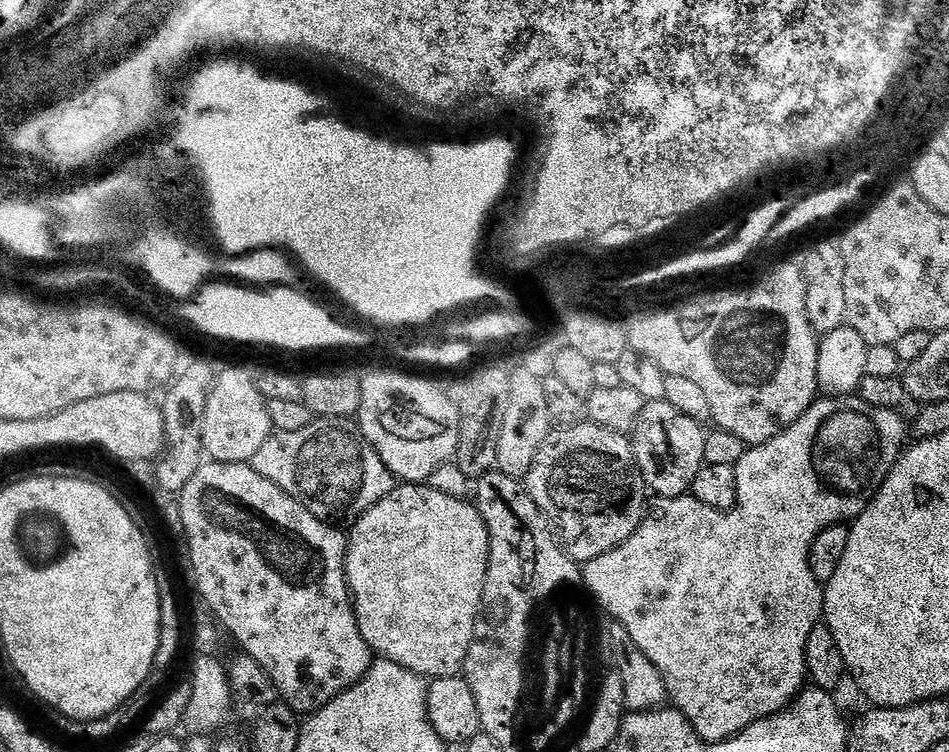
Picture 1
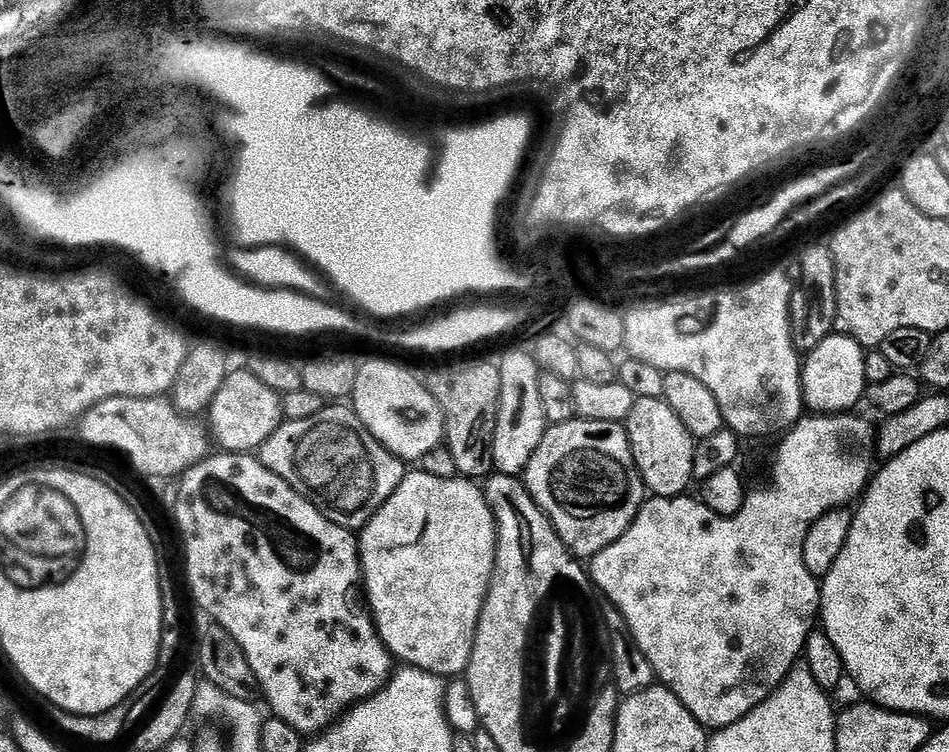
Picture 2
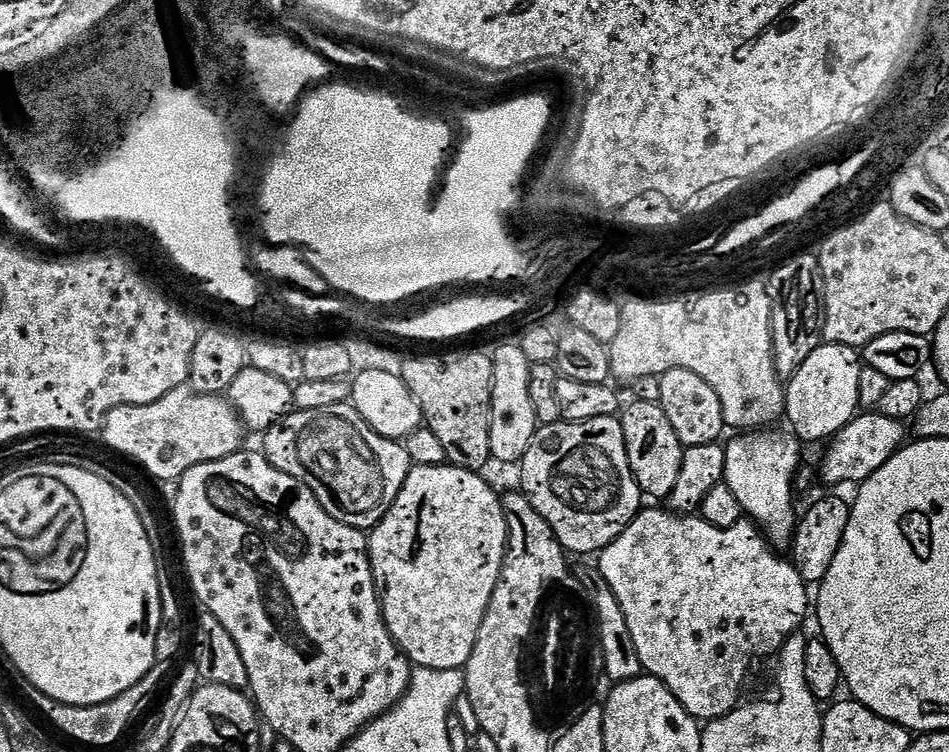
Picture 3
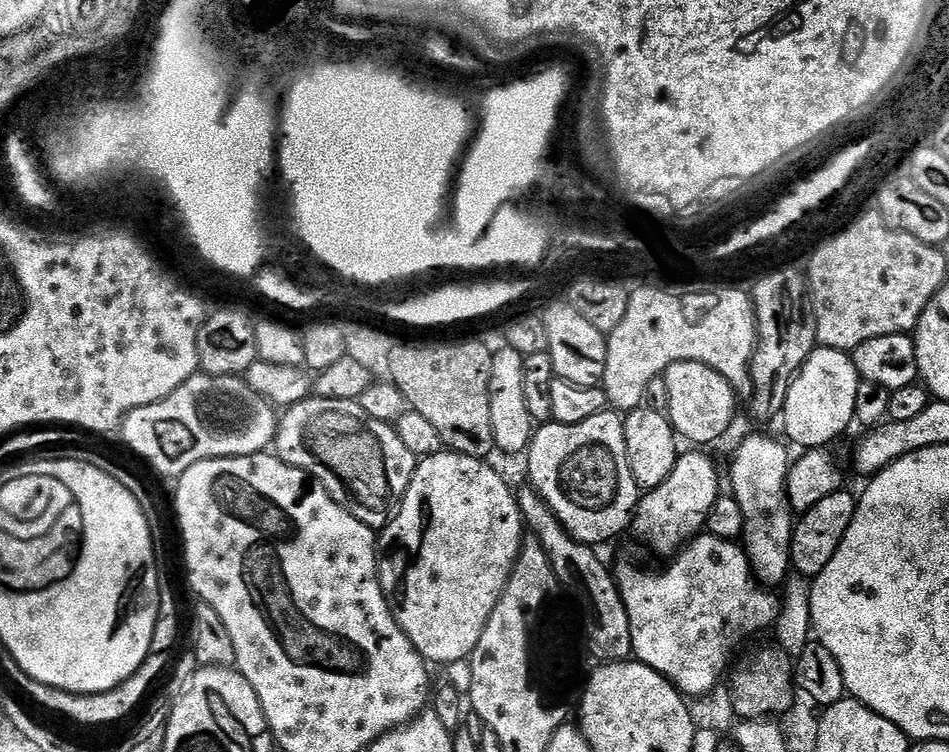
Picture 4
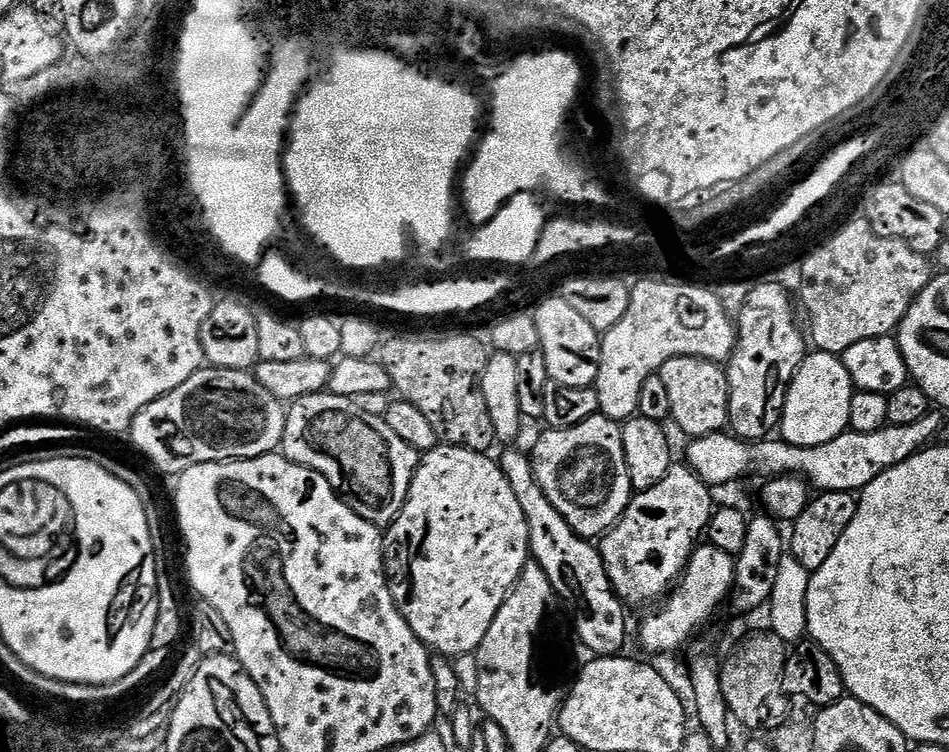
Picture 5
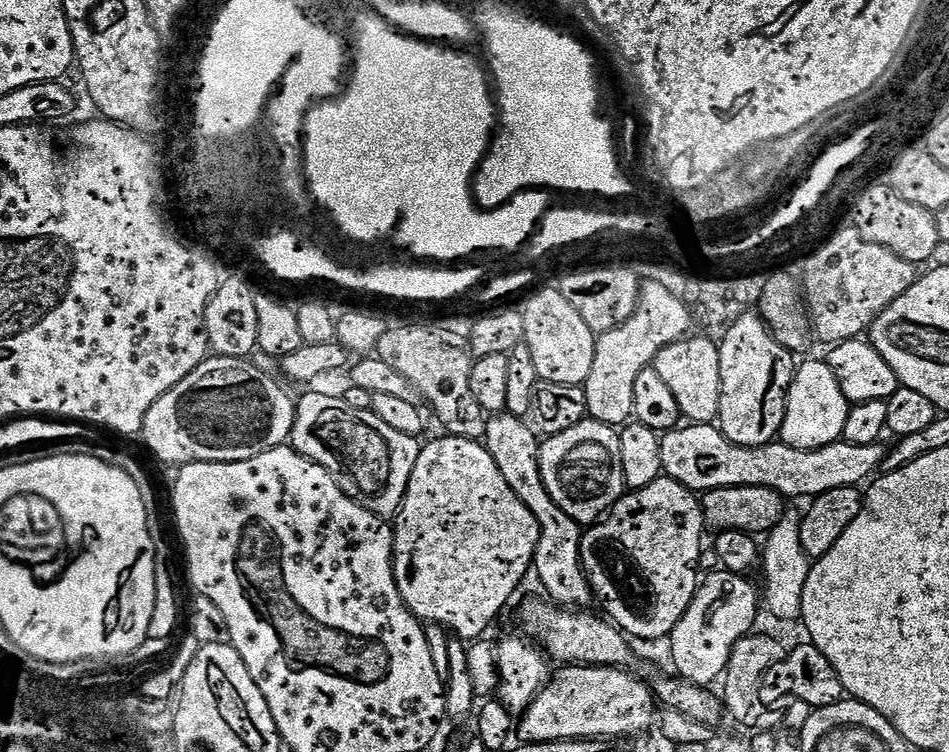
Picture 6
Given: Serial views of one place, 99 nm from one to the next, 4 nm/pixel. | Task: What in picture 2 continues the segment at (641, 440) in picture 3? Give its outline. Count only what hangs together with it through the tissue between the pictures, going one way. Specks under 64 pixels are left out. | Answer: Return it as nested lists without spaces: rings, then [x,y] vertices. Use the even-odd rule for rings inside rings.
[[[642,398],[634,402],[626,421],[628,441],[632,451],[635,471],[644,479],[652,496],[682,496],[693,483],[692,470],[696,457],[697,441],[693,440],[690,430],[682,426],[678,414],[670,410],[663,398]]]

